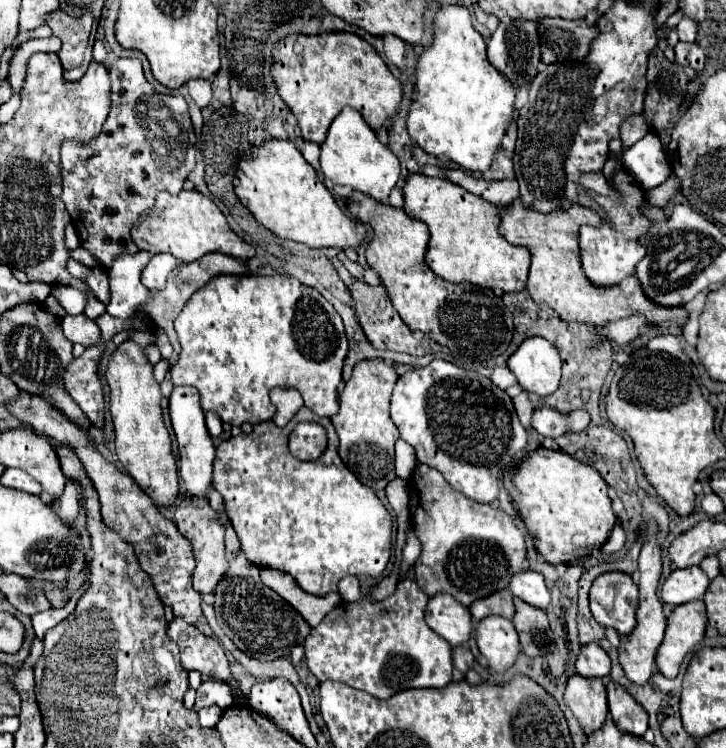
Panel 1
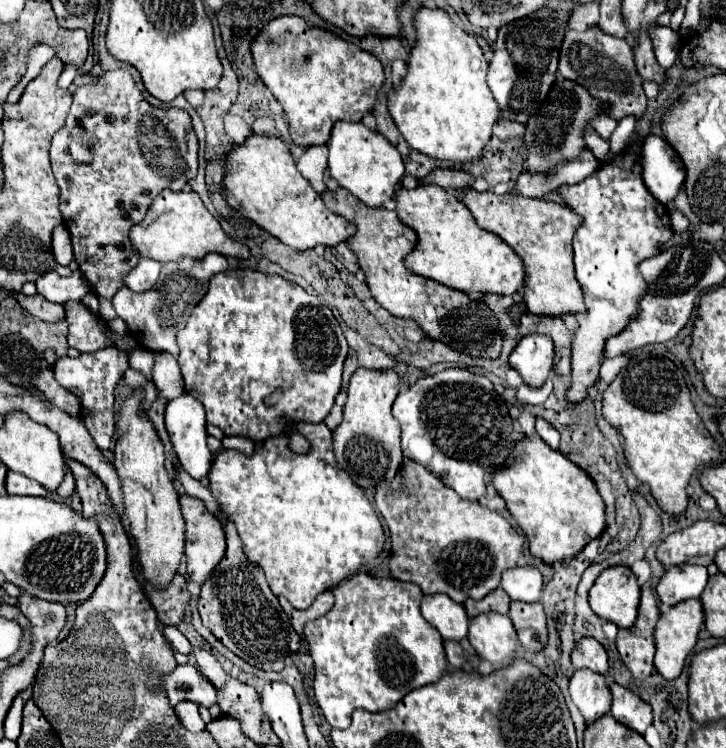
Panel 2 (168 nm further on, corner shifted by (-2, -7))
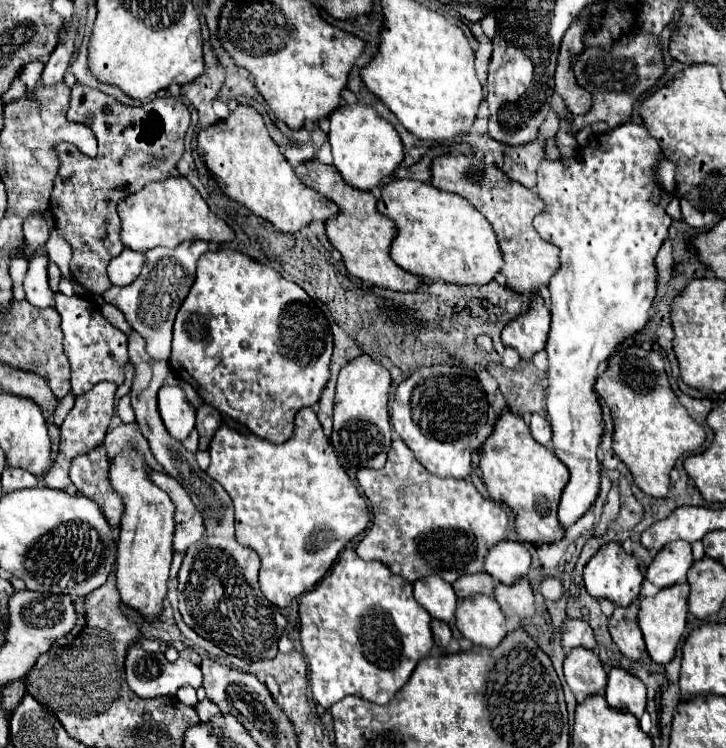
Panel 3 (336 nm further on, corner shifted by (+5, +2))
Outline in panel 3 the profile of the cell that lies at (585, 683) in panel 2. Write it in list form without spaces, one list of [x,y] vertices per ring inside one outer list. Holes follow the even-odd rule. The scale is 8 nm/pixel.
[[[583,647],[573,649],[563,663],[563,671],[573,693],[581,693],[585,697],[605,693],[607,673],[593,651]]]

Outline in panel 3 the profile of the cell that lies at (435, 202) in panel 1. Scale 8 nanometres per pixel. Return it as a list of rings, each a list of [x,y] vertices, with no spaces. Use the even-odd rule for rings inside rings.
[[[391,179],[383,187],[377,209],[395,221],[397,237],[391,243],[391,257],[409,273],[457,285],[485,285],[503,267],[493,227],[461,195],[413,179]]]

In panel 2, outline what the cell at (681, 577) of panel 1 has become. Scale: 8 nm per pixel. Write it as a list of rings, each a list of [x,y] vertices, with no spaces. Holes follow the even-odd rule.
[[[680,564],[664,572],[664,576],[656,586],[656,594],[664,604],[674,606],[690,598],[700,598],[706,582],[708,582],[708,572],[704,566]]]

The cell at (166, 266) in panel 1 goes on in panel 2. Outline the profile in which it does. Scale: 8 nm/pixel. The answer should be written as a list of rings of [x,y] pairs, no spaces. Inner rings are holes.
[[[140,258],[138,266],[124,276],[124,284],[134,292],[144,292],[156,284],[158,274],[160,274],[160,262],[150,258]]]

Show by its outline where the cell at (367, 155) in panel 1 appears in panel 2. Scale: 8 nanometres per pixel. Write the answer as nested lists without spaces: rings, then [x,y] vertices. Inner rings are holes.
[[[336,122],[328,146],[330,146],[328,170],[330,170],[330,176],[342,188],[350,190],[358,200],[362,200],[368,206],[382,206],[386,200],[390,200],[394,196],[394,186],[400,182],[400,178],[404,174],[404,162],[402,162],[400,152],[380,132],[366,128],[362,122]]]

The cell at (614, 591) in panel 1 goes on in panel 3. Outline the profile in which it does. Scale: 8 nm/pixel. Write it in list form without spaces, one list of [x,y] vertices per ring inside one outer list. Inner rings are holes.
[[[607,543],[585,565],[583,579],[585,579],[585,589],[595,599],[609,599],[617,607],[629,607],[629,603],[633,603],[639,597],[639,587],[641,587],[641,581],[643,581],[643,573],[639,569],[637,559],[633,555],[625,553],[619,543]]]

